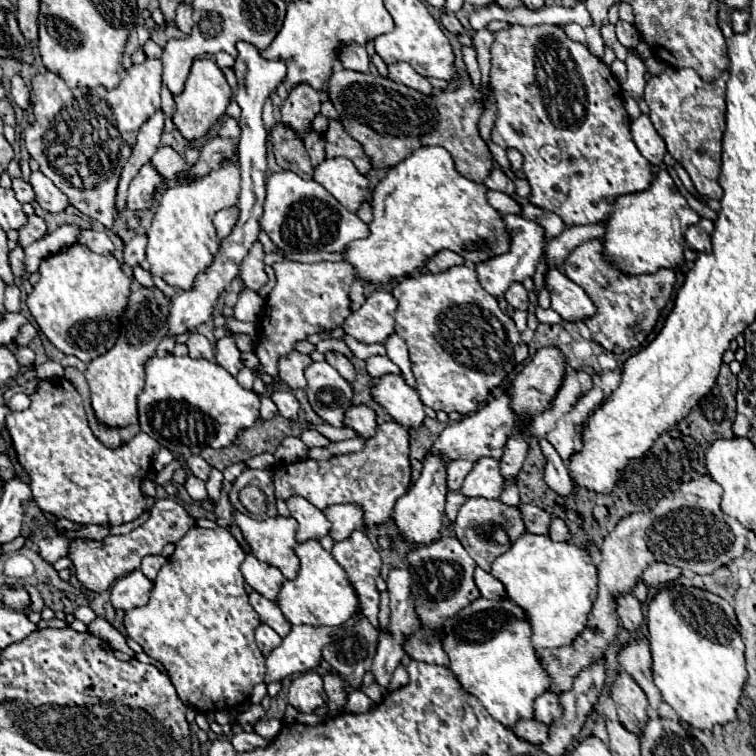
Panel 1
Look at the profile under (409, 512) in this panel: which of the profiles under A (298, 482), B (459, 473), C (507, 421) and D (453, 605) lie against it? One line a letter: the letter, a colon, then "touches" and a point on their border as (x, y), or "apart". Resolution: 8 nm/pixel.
A: touches (397, 500)
B: touches (446, 479)
C: touches (439, 457)
D: touches (428, 543)

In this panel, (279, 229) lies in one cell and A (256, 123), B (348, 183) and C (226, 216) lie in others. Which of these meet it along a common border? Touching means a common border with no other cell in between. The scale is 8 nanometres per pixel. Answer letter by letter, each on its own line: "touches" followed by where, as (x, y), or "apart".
A: touches (263, 201)
B: touches (333, 196)
C: apart

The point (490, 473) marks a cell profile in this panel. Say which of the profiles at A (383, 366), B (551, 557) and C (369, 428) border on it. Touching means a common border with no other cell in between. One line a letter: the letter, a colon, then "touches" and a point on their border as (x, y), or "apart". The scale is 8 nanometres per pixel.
A: apart
B: apart
C: apart

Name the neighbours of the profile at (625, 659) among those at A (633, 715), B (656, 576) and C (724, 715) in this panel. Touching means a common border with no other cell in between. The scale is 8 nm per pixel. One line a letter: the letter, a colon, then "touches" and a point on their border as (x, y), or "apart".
A: touches (639, 687)
B: apart
C: touches (652, 672)

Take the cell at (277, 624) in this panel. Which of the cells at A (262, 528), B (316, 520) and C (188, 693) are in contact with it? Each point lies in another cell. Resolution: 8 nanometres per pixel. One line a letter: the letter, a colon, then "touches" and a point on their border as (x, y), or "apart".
A: apart
B: apart
C: touches (253, 608)

